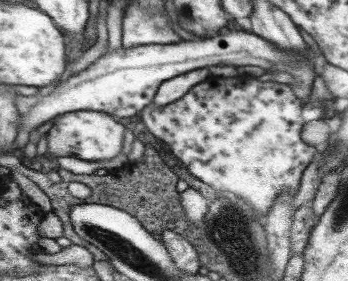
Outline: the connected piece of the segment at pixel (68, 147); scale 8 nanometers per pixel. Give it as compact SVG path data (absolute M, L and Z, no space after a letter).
M80 110L61 115L48 132L49 154L55 157L73 156L89 161L105 161L117 158L123 153L127 127L111 113L99 110Z

